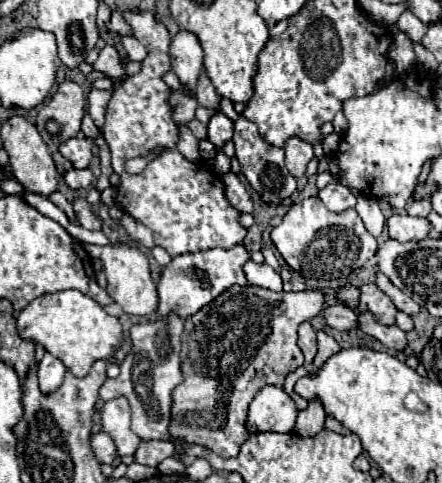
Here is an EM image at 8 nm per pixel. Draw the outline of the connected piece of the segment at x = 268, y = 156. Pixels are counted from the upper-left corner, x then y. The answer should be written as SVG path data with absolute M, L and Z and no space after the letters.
M240 117L234 123L234 139L232 141L236 145L236 157L240 161L240 169L246 177L246 181L250 183L250 187L256 191L256 195L260 197L260 201L264 205L278 207L284 199L288 199L296 191L296 179L286 171L286 165L284 165L284 149L270 147L270 143L266 143L258 135L258 127L254 127L254 123Z

